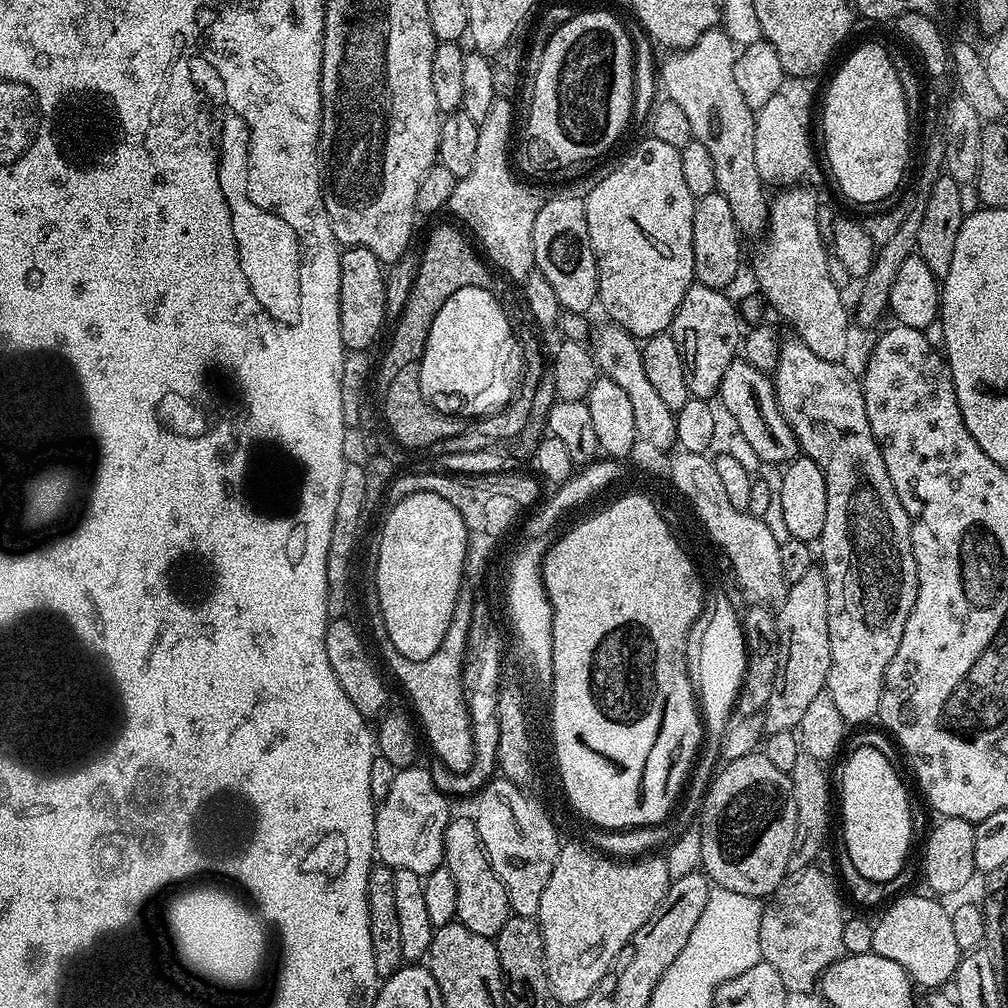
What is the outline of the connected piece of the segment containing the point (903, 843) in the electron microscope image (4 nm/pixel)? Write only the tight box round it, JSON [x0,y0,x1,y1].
[838,748,912,885]

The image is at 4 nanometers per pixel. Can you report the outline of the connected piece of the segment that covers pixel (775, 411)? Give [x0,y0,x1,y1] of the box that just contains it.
[718,358,800,466]

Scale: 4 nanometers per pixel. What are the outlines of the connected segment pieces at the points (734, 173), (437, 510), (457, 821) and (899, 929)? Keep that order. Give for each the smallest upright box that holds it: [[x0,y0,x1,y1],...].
[[658,27,770,237],[374,492,468,662],[443,815,510,938],[872,894,960,990]]

